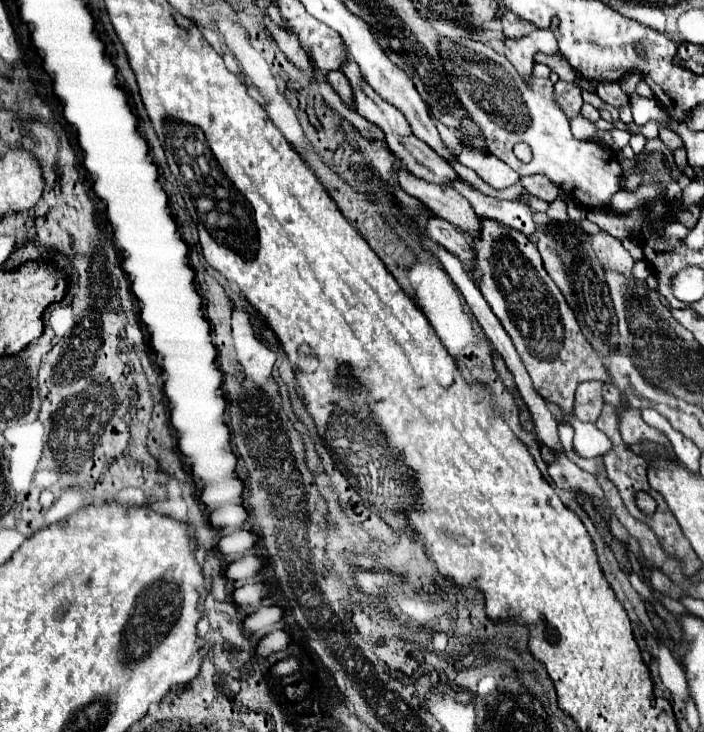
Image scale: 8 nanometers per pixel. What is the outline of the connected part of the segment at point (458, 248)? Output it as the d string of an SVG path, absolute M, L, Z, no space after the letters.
M433 216L427 222L427 236L445 250L449 250L451 254L455 254L463 262L465 270L471 272L471 262L475 262L475 254L471 254L471 246L467 246L465 234L461 234L455 226L445 222L443 218Z

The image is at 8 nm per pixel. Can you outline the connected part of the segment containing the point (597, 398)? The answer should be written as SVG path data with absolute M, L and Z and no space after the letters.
M591 380L591 382L581 382L577 386L575 392L575 408L573 414L581 420L581 422L595 422L601 414L603 408L603 396L601 396L601 388L605 384Z

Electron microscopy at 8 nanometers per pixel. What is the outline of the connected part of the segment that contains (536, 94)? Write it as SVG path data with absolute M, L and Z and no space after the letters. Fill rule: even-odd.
M441 40L441 62L447 76L457 78L457 100L481 128L479 138L469 140L463 136L465 142L477 150L495 154L519 176L545 174L569 198L587 210L611 208L609 200L613 194L623 190L623 170L619 158L611 148L605 148L593 140L577 140L571 134L569 118L557 106L553 98L553 82L549 78L533 78L531 86L527 86L505 56L481 42L455 44L451 40ZM517 142L527 142L531 146L533 160L529 164L521 162L513 154L513 146Z

